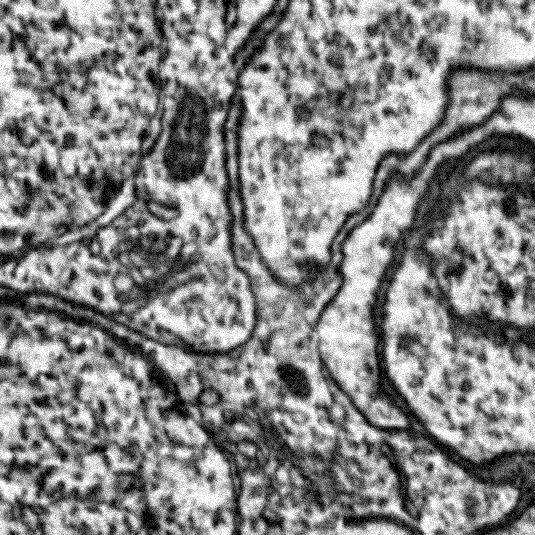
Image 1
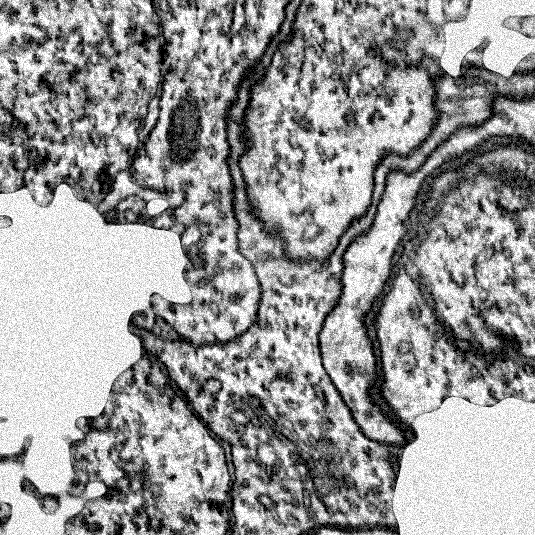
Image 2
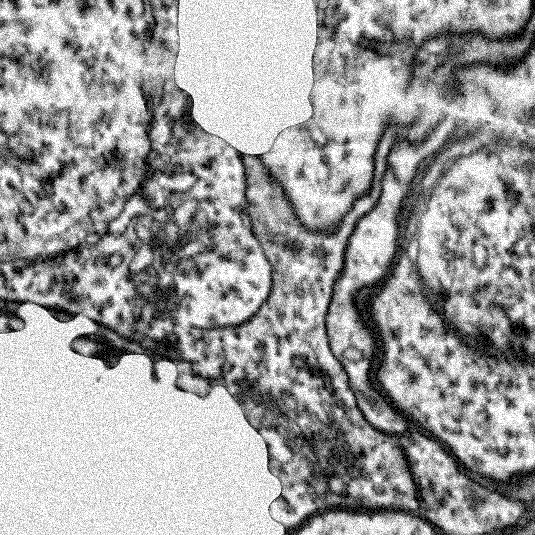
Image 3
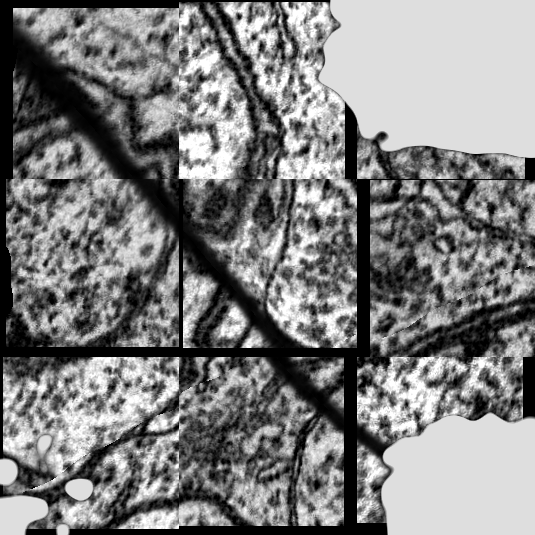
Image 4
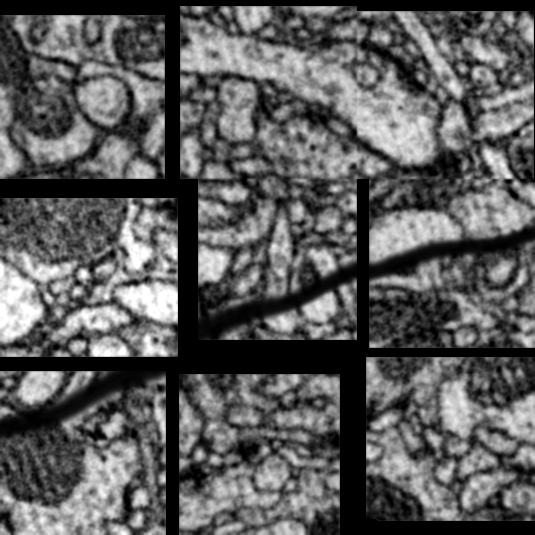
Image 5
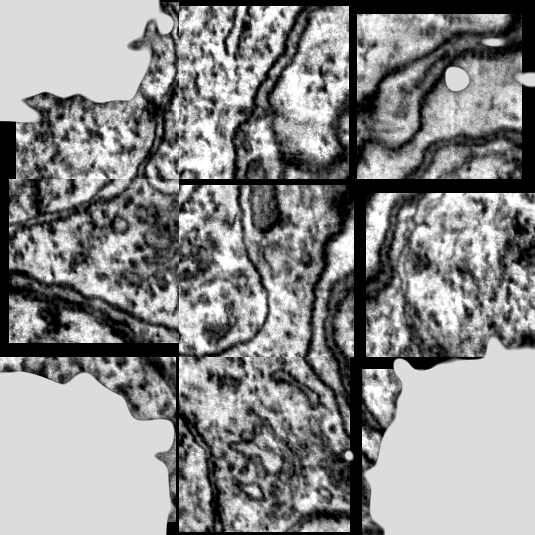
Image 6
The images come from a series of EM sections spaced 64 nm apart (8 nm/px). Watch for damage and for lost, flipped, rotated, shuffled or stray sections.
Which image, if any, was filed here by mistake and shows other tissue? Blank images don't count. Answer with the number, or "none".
5

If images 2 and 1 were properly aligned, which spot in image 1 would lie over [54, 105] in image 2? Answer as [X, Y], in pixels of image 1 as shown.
[57, 116]

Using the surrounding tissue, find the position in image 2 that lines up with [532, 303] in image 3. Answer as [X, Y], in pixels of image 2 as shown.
[525, 319]

